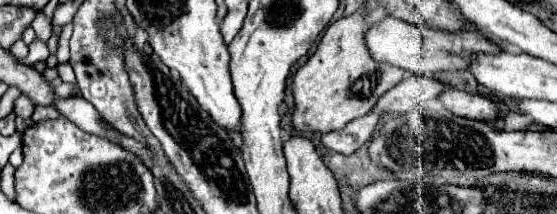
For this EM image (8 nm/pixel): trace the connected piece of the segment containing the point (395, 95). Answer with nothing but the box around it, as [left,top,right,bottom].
[376,76,446,114]

